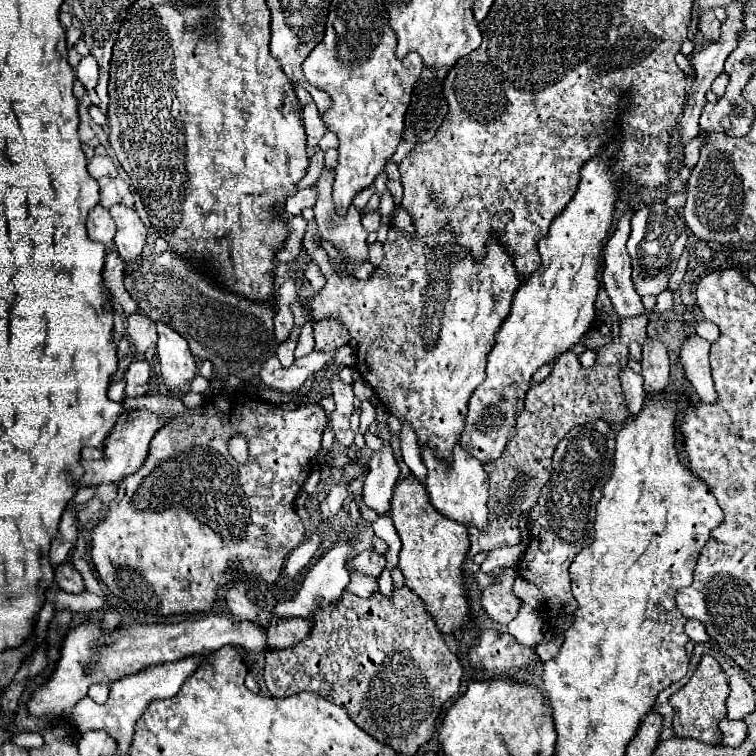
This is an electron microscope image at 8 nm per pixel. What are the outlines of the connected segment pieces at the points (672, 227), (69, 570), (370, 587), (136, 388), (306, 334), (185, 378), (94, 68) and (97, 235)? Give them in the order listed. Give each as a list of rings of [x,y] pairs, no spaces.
[[[653,203],[635,211],[631,219],[631,235],[627,239],[627,251],[633,267],[635,291],[643,295],[659,295],[667,289],[669,277],[673,275],[681,251],[687,243],[687,227],[677,209],[665,203]]]
[[[63,561],[55,569],[55,581],[57,581],[57,587],[67,593],[81,593],[85,589],[79,571],[69,561]]]
[[[349,567],[349,575],[351,575],[351,581],[345,587],[345,591],[355,593],[357,597],[371,597],[373,593],[379,591],[379,585],[377,585],[377,579],[375,577],[357,573],[353,567]]]
[[[135,361],[129,365],[125,373],[125,395],[127,397],[139,397],[147,393],[147,381],[149,381],[149,365],[145,361]]]
[[[307,321],[302,329],[297,342],[295,354],[308,354],[314,350],[313,323]]]
[[[157,325],[159,343],[157,343],[157,357],[159,357],[159,371],[163,383],[179,393],[189,391],[189,381],[197,375],[197,363],[191,355],[187,341],[169,325]]]
[[[83,57],[77,65],[77,79],[85,85],[85,89],[93,89],[99,81],[99,65],[97,61],[93,61],[93,57]]]
[[[97,205],[97,207],[89,213],[87,231],[89,231],[89,239],[91,239],[91,241],[99,241],[99,243],[103,243],[103,245],[113,243],[115,225],[113,225],[113,219],[111,219],[111,215],[109,215],[109,211],[107,211],[105,207]]]

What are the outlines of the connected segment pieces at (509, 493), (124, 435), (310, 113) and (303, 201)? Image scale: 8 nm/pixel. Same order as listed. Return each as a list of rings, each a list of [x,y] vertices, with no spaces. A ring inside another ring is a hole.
[[[643,313],[639,317],[629,317],[621,321],[621,335],[619,341],[611,341],[597,349],[597,361],[591,369],[583,369],[577,355],[567,351],[561,353],[555,361],[555,367],[551,375],[529,389],[525,397],[525,411],[517,417],[515,435],[507,441],[503,455],[491,463],[485,465],[485,471],[489,473],[489,525],[485,529],[477,529],[475,525],[469,525],[469,553],[467,557],[475,557],[479,551],[491,551],[503,545],[515,545],[519,543],[519,517],[523,513],[529,513],[535,505],[541,487],[551,477],[551,455],[557,447],[557,443],[569,433],[571,427],[583,425],[587,421],[605,419],[611,425],[623,423],[629,415],[625,405],[625,395],[619,381],[619,369],[627,365],[629,355],[629,343],[639,341],[641,346],[647,340],[647,325],[649,325],[649,313]]]
[[[147,409],[121,413],[109,437],[105,439],[105,457],[99,461],[81,461],[83,475],[77,479],[77,483],[83,487],[97,487],[103,483],[121,483],[121,479],[133,475],[143,465],[149,451],[149,441],[153,439],[157,429],[163,427],[165,419],[165,415],[155,415]]]
[[[309,103],[301,111],[301,119],[303,119],[303,127],[307,131],[307,145],[309,145],[309,149],[313,149],[313,147],[317,147],[319,139],[325,135],[325,125],[323,125],[323,121],[319,117],[319,111],[313,103]]]
[[[313,187],[297,191],[295,195],[291,195],[285,201],[285,213],[289,213],[289,215],[301,215],[301,211],[307,209],[307,207],[313,207],[315,201],[317,201],[317,193],[315,193]]]

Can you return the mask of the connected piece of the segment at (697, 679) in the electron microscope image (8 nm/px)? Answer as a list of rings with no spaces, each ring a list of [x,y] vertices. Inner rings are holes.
[[[703,655],[701,663],[697,665],[695,673],[691,675],[691,679],[677,693],[673,693],[669,697],[669,705],[675,711],[675,717],[673,717],[675,733],[679,737],[689,737],[689,739],[697,739],[701,743],[717,745],[721,741],[717,723],[727,717],[725,701],[727,701],[729,693],[731,691],[729,691],[729,683],[727,683],[725,671],[719,667],[719,663],[711,655]]]

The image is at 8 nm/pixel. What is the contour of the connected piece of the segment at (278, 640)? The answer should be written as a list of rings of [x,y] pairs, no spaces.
[[[275,619],[267,629],[267,643],[275,647],[293,647],[309,633],[311,623],[307,619]]]

